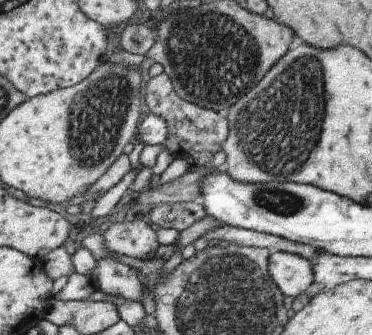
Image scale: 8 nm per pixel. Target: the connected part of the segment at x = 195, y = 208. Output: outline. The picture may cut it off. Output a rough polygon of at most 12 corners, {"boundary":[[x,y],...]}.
{"boundary":[[199,202],[157,204],[148,220],[180,232],[205,214]]}

